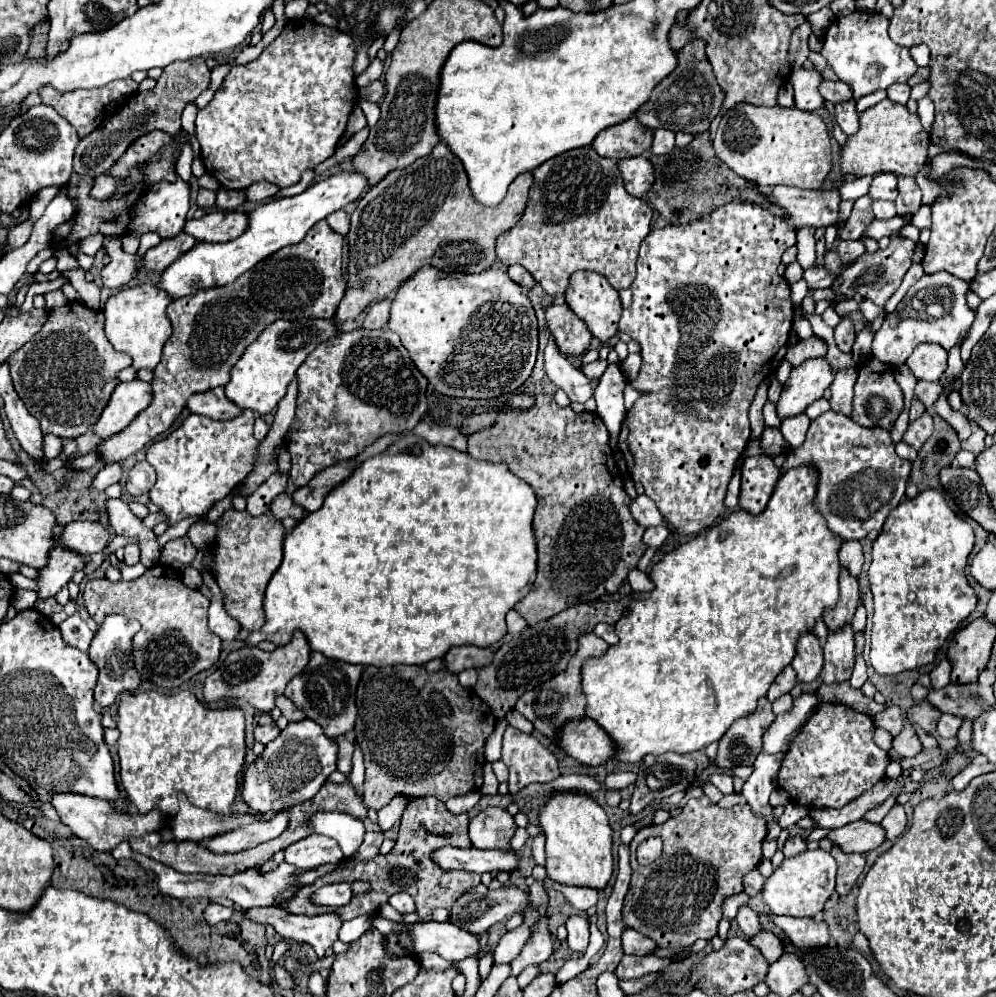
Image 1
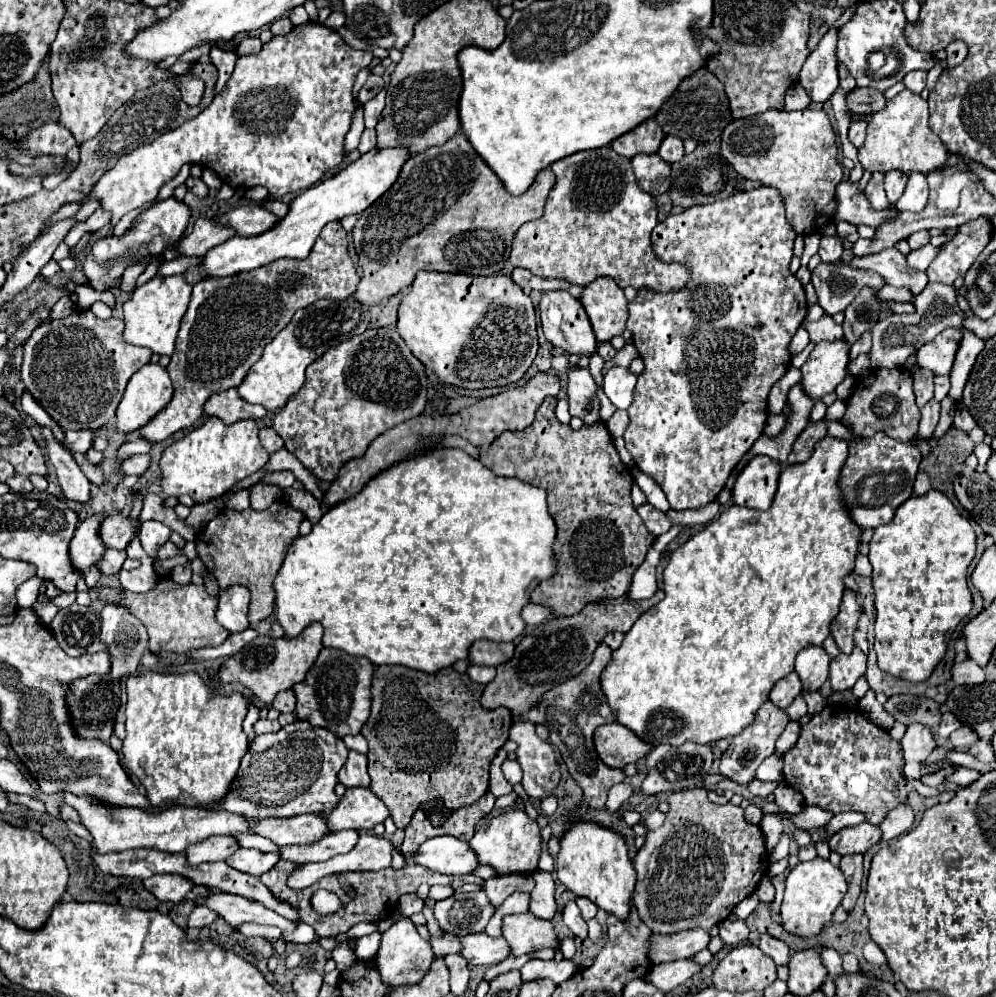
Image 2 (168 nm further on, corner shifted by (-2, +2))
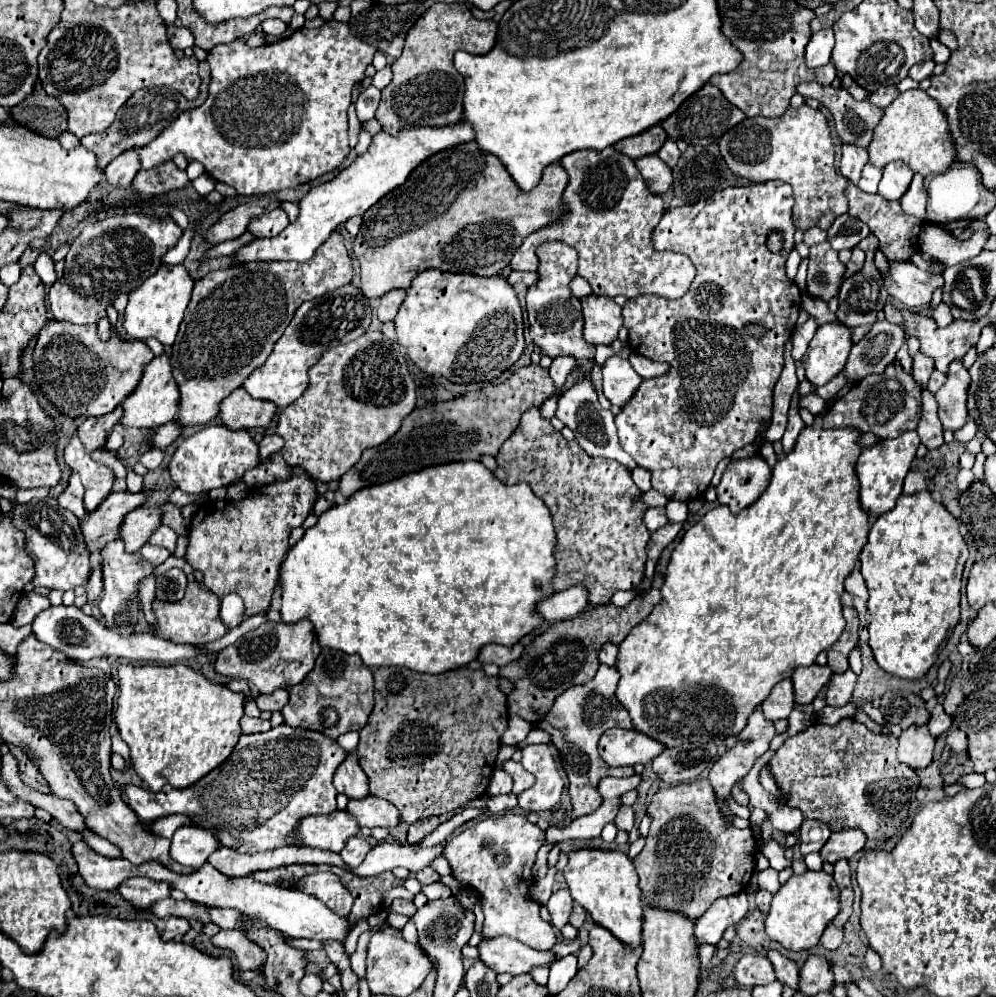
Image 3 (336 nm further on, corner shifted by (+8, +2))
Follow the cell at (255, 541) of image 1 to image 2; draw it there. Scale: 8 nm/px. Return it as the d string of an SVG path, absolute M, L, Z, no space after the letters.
M275 502L263 512L257 510L223 510L197 536L197 554L207 570L217 578L221 588L241 584L249 588L249 622L261 622L273 614L273 580L287 556L287 548L299 534L299 524L305 516L289 504Z

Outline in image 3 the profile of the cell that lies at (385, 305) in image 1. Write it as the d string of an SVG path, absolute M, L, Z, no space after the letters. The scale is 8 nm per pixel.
M391 290L385 296L381 296L381 306L377 308L377 316L381 322L389 322L397 316L401 304L405 300L405 290Z

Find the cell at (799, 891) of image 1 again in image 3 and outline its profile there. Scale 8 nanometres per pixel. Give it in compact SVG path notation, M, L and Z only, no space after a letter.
M807 870L803 876L791 876L779 892L773 896L771 902L771 912L767 914L767 934L771 940L779 942L787 950L809 950L817 946L823 930L827 924L839 914L841 904L839 904L839 888L833 880L833 876L821 872L811 872Z

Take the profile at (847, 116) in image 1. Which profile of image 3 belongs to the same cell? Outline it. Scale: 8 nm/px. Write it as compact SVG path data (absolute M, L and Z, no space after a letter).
M843 144L843 156L841 156L841 166L839 166L839 170L841 170L841 174L847 176L853 184L859 182L861 170L863 170L863 166L865 166L867 162L869 162L867 150L863 150L863 148L859 148L859 146L847 146L847 144Z

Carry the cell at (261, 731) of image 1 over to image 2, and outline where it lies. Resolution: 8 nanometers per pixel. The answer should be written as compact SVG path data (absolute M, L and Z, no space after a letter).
M259 720L255 724L255 734L267 734L267 732L277 732L277 730L281 730L277 720Z

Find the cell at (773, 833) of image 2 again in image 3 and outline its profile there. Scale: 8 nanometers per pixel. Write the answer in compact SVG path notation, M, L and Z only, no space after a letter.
M765 842L761 848L761 854L765 854L771 862L771 868L775 868L777 872L785 870L791 866L791 860L785 858L785 850L777 844L777 842Z

